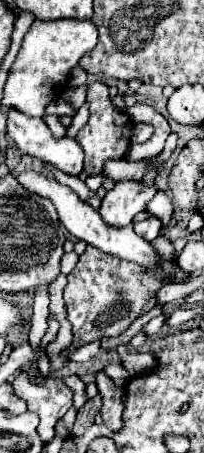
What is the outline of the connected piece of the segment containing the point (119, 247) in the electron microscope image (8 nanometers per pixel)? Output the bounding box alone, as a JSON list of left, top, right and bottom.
[17,170,187,282]

